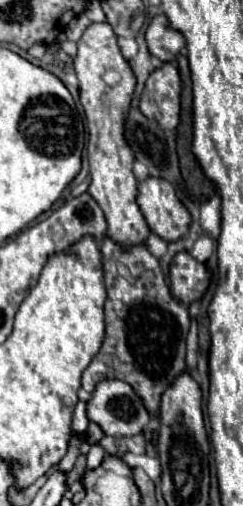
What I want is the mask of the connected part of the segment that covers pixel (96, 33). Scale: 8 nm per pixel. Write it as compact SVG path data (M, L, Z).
M107 21L103 23L91 23L81 39L77 41L79 51L73 59L77 77L79 77L79 91L81 91L81 105L85 109L87 115L87 123L89 123L89 145L87 145L87 155L89 155L89 169L91 169L91 185L89 185L89 195L97 201L97 205L101 207L101 211L105 213L105 221L107 221L107 237L115 239L115 243L127 243L127 247L135 247L135 243L145 243L151 235L141 209L135 201L137 197L137 179L133 175L133 151L127 145L125 137L123 137L123 117L127 113L127 107L131 103L131 95L135 89L135 75L129 67L129 63L125 61L125 57L119 51L117 45L117 35L113 33L111 25Z

